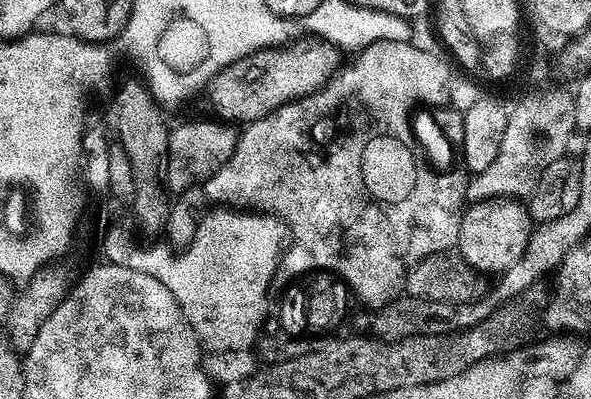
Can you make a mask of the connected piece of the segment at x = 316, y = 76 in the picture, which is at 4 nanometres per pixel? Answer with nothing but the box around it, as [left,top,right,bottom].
[207,41,335,125]

